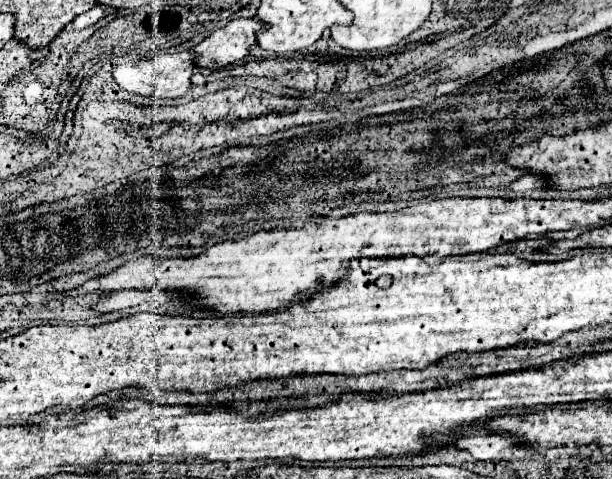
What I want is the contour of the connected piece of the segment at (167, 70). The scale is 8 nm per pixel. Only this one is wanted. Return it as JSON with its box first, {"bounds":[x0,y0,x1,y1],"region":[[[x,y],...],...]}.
{"bounds":[112,50,194,98],"region":[[[184,50],[184,52],[164,52],[160,56],[148,56],[132,62],[118,64],[112,72],[116,84],[134,94],[142,96],[156,96],[156,98],[180,98],[188,92],[190,88],[190,78],[194,72],[194,52]]]}

